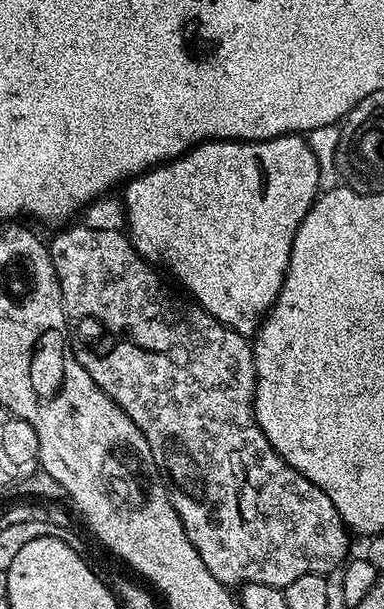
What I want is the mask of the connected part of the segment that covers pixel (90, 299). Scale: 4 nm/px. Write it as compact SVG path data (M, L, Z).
M77 226L78 228L66 228L63 232L58 232L54 236L54 241L49 241L50 257L52 258L52 266L56 270L56 278L60 286L60 294L62 295L62 309L66 315L66 326L68 329L68 339L70 341L70 350L74 353L75 358L80 362L80 366L84 366L84 370L88 370L88 374L92 378L92 382L96 382L96 386L100 386L100 390L104 390L104 394L108 394L117 404L122 407L124 414L128 414L128 418L132 418L132 422L136 422L136 426L140 428L144 434L144 438L148 442L148 446L154 455L155 465L164 477L165 483L168 485L170 500L174 504L176 514L180 518L180 522L184 526L184 530L188 534L188 538L192 542L192 546L196 548L200 554L200 558L204 562L204 566L208 566L211 572L219 582L227 586L241 586L244 584L263 584L264 586L272 586L285 590L289 584L296 582L296 578L300 578L304 574L325 574L332 569L339 567L347 559L346 551L350 548L351 537L348 535L348 529L345 522L340 518L340 514L336 510L336 506L332 506L332 498L328 498L328 494L324 494L324 490L320 490L320 486L316 486L312 482L308 482L308 478L304 478L296 470L292 470L292 466L288 466L284 462L284 458L280 458L280 454L276 454L276 450L268 442L268 438L264 438L264 434L260 430L260 426L254 417L254 387L256 386L256 372L254 370L254 349L251 341L240 333L232 330L228 326L224 326L216 318L212 318L212 314L204 311L199 304L181 300L178 296L173 296L168 289L162 288L162 280L157 276L155 269L151 267L147 261L143 260L134 245L131 244L127 235L124 235L119 230L92 230L85 226Z

